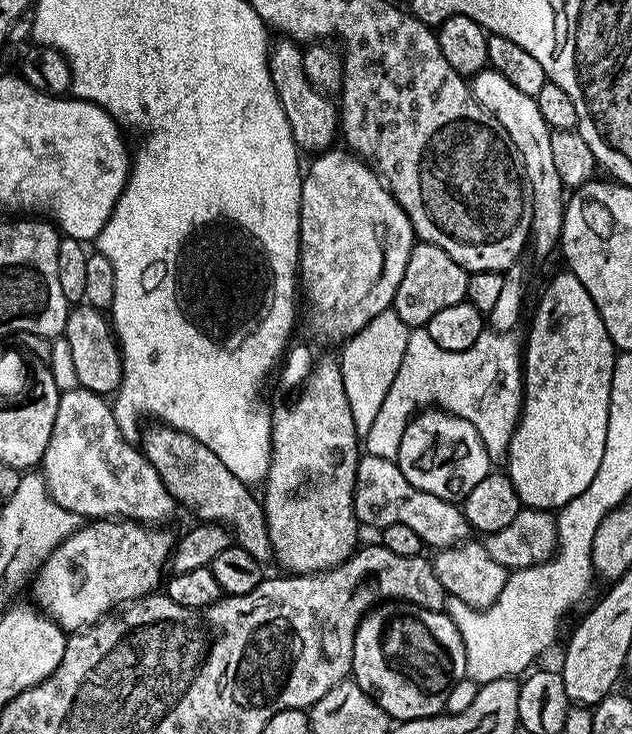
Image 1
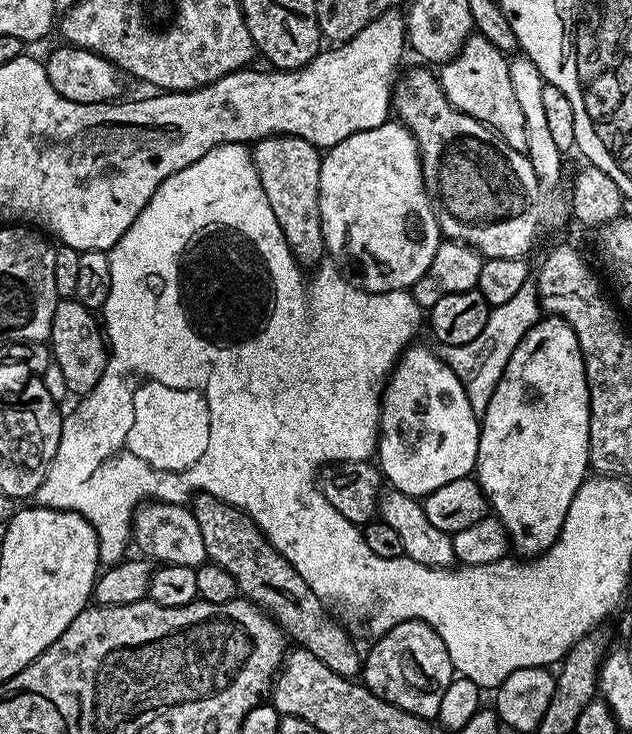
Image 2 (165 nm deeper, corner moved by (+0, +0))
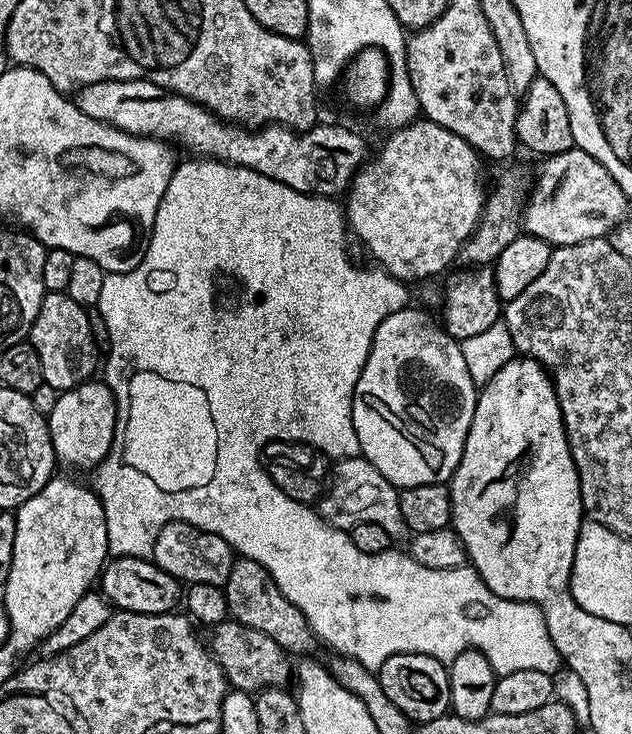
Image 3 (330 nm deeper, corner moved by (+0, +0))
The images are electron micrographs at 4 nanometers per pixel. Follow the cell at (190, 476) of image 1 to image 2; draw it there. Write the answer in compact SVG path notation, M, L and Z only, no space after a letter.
M203 494L191 497L190 507L198 522L198 530L202 530L208 560L232 575L237 593L243 599L252 601L261 612L279 624L280 631L289 641L296 640L292 642L314 654L318 662L326 662L334 674L349 678L361 675L362 652L348 637L347 630L343 628L345 625L327 612L329 609L325 601L314 594L306 582L302 582L302 574L298 574L298 570L294 570L294 566L286 562L278 550L274 550L274 546L260 533L260 527L245 512Z

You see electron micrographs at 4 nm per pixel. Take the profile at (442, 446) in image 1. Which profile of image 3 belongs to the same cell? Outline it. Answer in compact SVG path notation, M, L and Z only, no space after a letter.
M405 306L399 308L396 312L391 312L378 326L378 330L372 339L372 349L366 358L364 369L360 372L356 389L352 392L352 425L354 426L354 434L358 434L360 455L374 465L390 483L395 484L397 489L400 490L451 481L454 470L462 458L462 450L466 446L466 434L470 430L470 422L474 418L476 397L478 395L478 386L470 378L470 370L466 370L463 347L449 332L444 331L443 327L438 323L437 317L435 320L430 313L412 307Z

